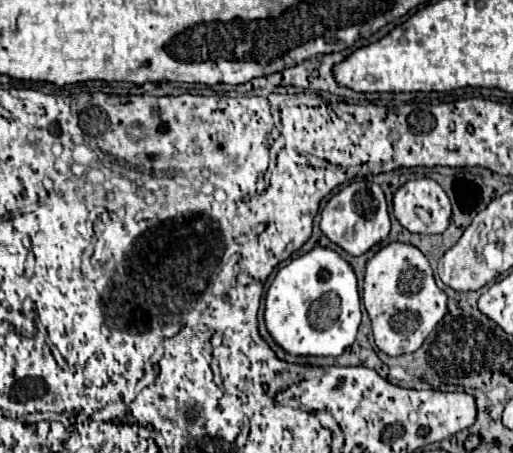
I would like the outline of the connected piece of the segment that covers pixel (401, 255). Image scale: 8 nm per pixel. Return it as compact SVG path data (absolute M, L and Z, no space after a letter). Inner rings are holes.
M389 243L381 247L365 267L363 303L371 317L375 343L387 355L417 351L425 337L447 313L447 295L437 287L427 257L409 243ZM399 281L399 293L397 293Z

